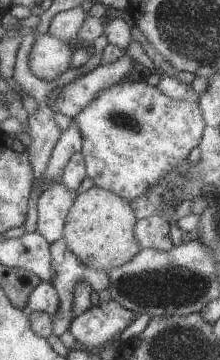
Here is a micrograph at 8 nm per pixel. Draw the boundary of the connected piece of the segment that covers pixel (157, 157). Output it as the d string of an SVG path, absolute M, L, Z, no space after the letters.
M145 82L115 83L100 90L92 100L73 119L82 140L80 151L84 156L86 175L93 180L93 186L108 190L127 202L156 185L201 140L204 120L197 101L177 101Z

